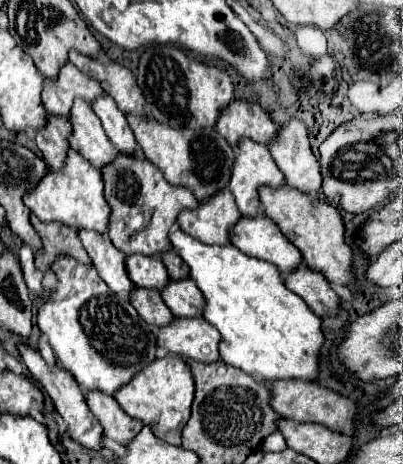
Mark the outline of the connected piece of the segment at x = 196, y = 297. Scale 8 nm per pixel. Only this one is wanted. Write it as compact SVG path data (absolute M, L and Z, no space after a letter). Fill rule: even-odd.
M170 280L160 294L174 316L202 316L204 298L202 292L196 288L194 280Z

